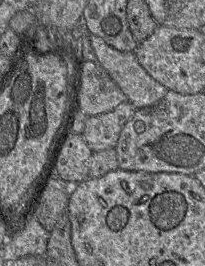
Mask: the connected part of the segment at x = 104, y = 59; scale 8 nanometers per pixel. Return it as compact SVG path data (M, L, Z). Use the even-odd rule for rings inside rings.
M90 34L90 42L100 66L136 108L156 104L169 91L145 71L134 52L118 51L96 35Z

